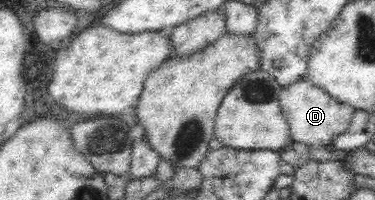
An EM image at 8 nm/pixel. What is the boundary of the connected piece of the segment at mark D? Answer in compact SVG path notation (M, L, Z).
M308 76L285 86L280 92L279 104L289 125L290 139L310 147L329 147L335 137L348 129L355 110L312 84Z

